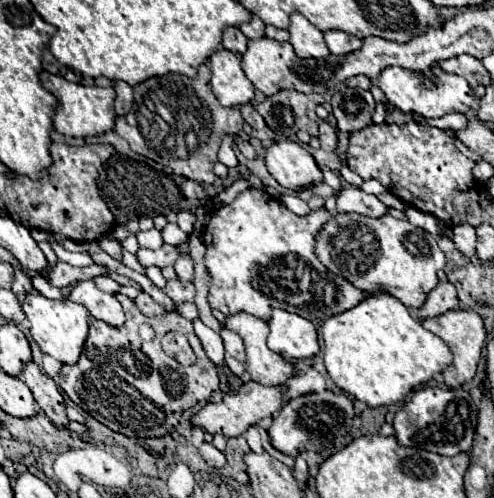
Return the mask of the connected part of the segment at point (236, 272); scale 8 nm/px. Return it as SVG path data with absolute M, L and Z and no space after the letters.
M248 188L232 206L220 206L220 230L204 234L204 264L210 274L208 304L222 314L248 312L264 322L276 306L308 320L326 320L354 308L366 294L328 272L314 256L314 238L332 214L326 208L298 216L264 190Z

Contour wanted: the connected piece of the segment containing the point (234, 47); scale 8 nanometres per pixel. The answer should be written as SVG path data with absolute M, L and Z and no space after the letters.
M230 26L230 28L224 30L224 42L222 42L222 46L224 46L226 50L236 52L236 54L244 54L246 44L248 44L248 38L240 32L240 28Z

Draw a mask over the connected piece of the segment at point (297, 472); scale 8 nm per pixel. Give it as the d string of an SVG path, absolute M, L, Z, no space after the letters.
M296 456L296 464L294 464L294 478L300 480L300 482L306 482L308 478L308 466L306 466L306 460L304 456Z

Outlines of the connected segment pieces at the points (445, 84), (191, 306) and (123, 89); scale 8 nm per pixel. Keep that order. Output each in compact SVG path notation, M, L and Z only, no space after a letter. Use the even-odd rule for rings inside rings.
M390 66L380 74L378 88L400 110L412 110L424 118L440 118L450 112L468 112L474 106L474 96L466 78L444 72L440 66L432 66L422 72L408 72L400 66Z
M180 302L180 304L176 304L174 312L176 312L176 314L180 314L182 318L190 320L190 322L198 318L198 312L196 312L196 304L194 304L194 302Z
M118 80L118 82L114 82L114 90L116 90L116 100L114 100L116 114L124 116L132 106L132 86Z

